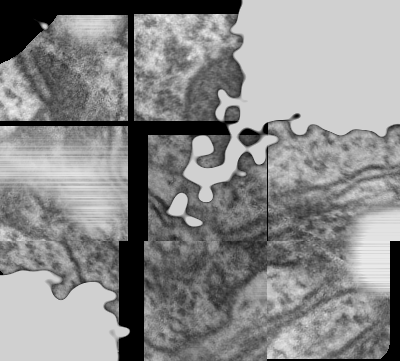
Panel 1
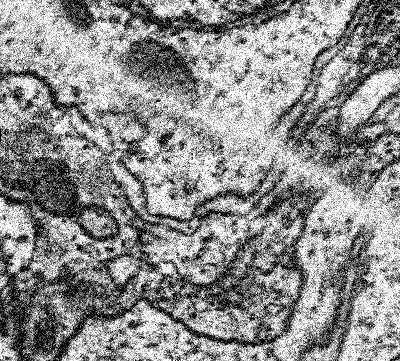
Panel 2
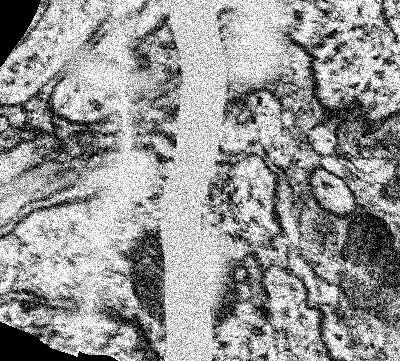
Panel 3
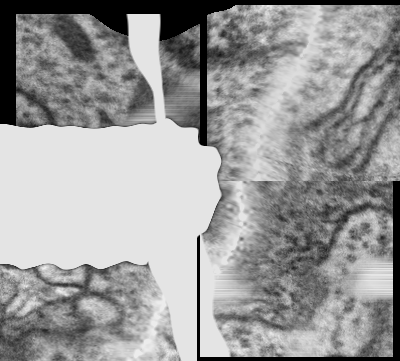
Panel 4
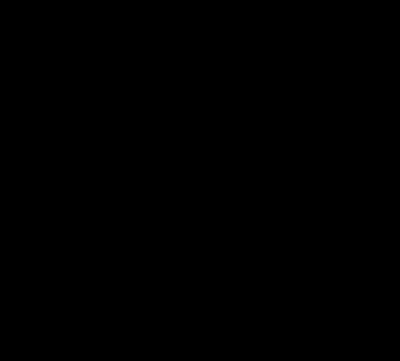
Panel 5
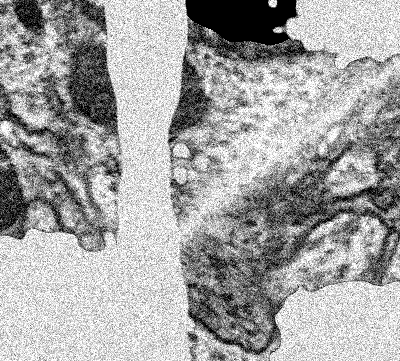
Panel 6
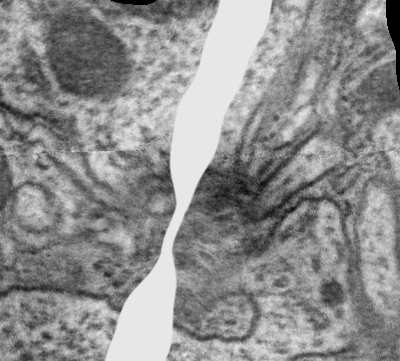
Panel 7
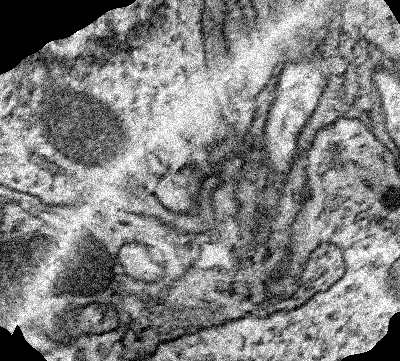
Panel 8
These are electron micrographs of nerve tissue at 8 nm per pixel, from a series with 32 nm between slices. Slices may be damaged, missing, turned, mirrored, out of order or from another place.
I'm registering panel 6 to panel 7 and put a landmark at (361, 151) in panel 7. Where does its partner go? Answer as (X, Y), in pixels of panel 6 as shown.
(395, 174)

